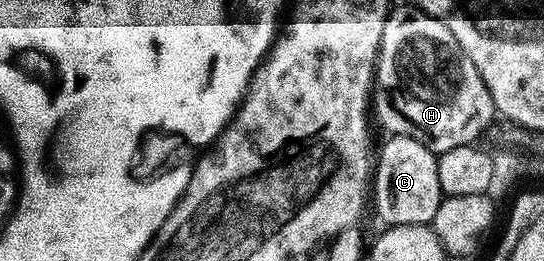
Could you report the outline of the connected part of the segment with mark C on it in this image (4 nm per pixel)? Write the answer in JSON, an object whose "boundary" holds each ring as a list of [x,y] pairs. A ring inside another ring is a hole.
{"boundary":[[[405,136],[387,137],[384,145],[379,145],[378,157],[374,162],[374,183],[370,196],[376,200],[376,212],[385,225],[427,224],[431,225],[434,214],[442,199],[438,182],[437,153],[431,152],[422,142]]]}

